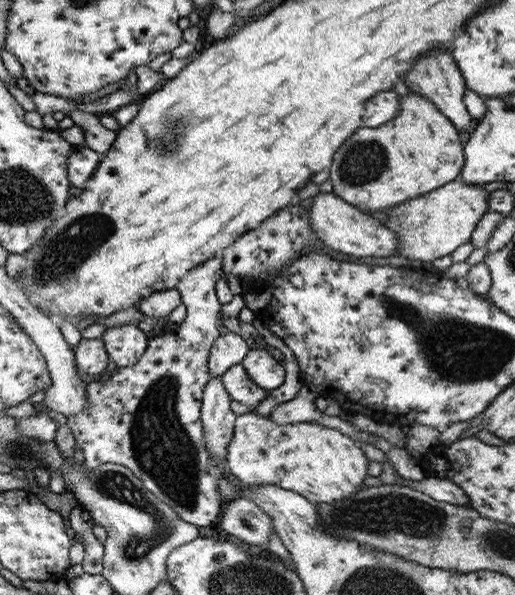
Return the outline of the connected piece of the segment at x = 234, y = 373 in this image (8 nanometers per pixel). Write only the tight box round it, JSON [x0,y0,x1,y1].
[220,364,268,408]

